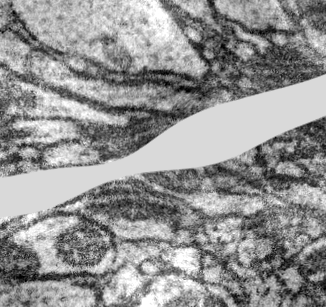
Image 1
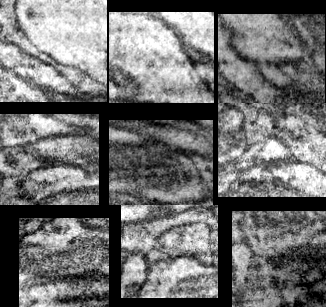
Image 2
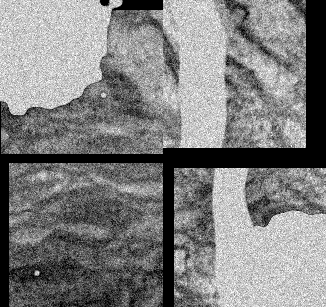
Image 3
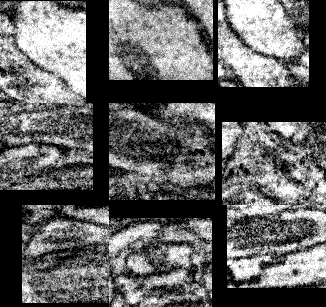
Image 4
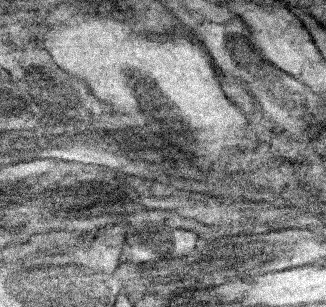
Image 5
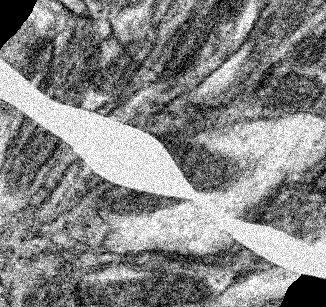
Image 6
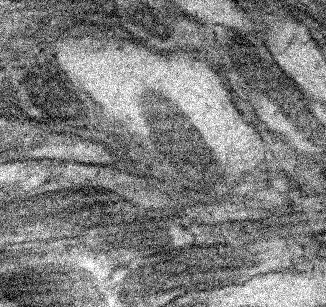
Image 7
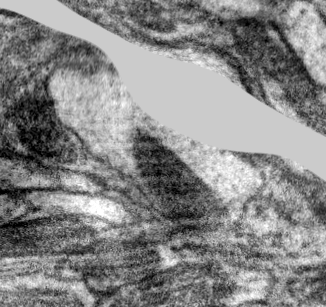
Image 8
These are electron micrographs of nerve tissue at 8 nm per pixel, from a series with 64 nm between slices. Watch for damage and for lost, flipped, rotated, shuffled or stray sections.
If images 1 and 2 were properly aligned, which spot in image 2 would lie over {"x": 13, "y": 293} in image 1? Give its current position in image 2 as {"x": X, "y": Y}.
{"x": 28, "y": 298}

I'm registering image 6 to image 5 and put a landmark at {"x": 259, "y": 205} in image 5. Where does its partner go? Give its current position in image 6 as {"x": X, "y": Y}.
{"x": 54, "y": 214}

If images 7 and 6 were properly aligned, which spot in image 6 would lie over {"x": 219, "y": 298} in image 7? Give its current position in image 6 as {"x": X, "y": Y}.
{"x": 11, "y": 115}

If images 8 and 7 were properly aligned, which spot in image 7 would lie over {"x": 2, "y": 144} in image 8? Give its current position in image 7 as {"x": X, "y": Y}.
{"x": 15, "y": 109}

